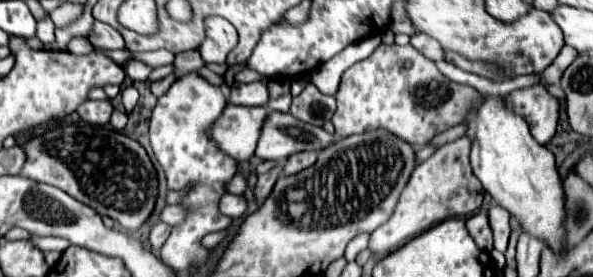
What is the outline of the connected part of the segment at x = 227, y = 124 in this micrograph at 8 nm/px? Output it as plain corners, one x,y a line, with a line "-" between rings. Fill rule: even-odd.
228,104
220,118
210,126
208,136
218,150
228,154
236,162
242,162
254,154
264,118
266,110
262,106
248,108

